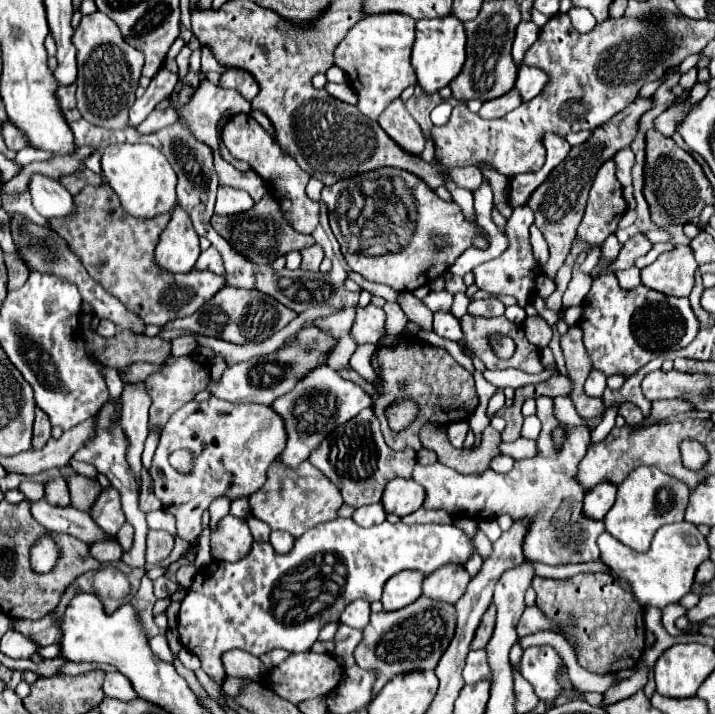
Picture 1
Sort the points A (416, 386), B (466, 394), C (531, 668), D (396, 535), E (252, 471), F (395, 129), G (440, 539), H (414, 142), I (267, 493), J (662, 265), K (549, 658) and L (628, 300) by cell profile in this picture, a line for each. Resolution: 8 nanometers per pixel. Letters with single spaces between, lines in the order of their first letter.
A B
C K
D G
E
F H
I
J
L

